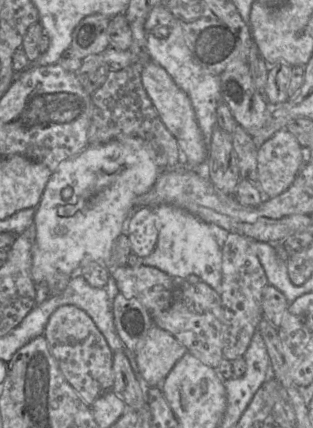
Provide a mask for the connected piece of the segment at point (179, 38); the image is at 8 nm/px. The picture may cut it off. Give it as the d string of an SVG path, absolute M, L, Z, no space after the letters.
M177 19L176 23L172 23L168 28L169 34L164 39L154 37L152 31L149 31L146 35L146 51L148 55L134 57L133 62L146 64L149 61L154 61L167 71L175 84L188 95L204 142L209 147L213 129L217 125L217 105L220 101L223 101L220 80L219 76L212 75L194 61L184 41L182 22L184 21Z

